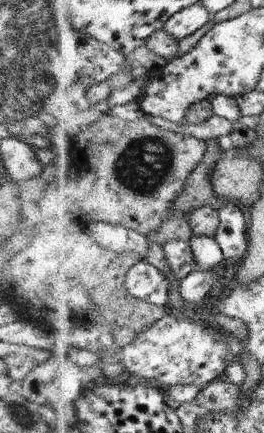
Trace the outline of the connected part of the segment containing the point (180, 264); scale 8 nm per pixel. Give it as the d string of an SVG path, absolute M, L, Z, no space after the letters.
M171 240L165 245L165 255L170 273L179 282L197 271L195 252L189 240Z

